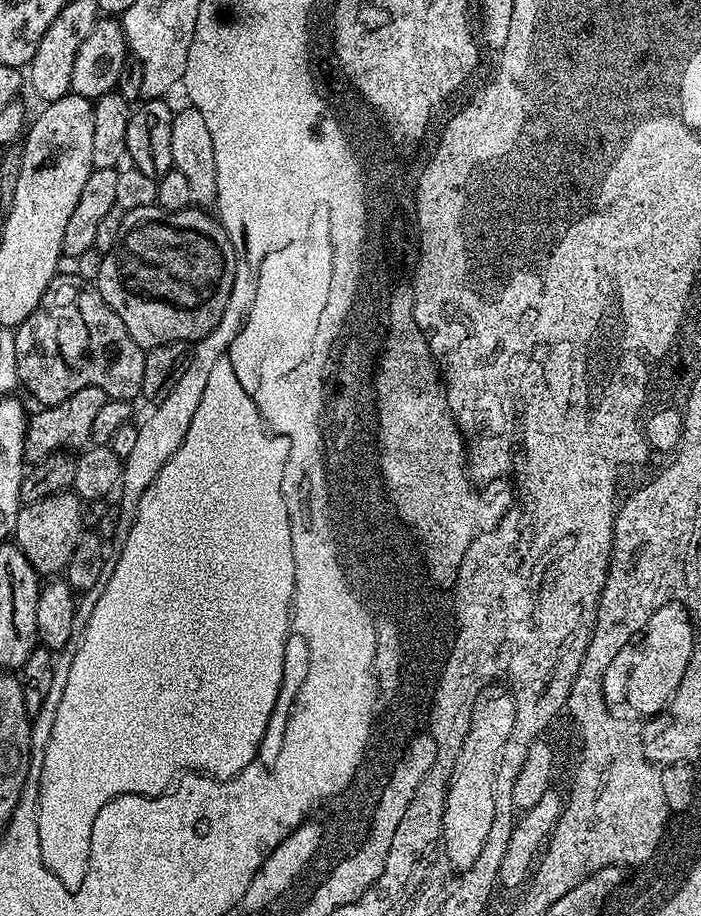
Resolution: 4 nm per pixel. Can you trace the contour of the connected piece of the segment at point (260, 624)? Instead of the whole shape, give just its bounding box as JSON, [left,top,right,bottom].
[38,354,294,878]

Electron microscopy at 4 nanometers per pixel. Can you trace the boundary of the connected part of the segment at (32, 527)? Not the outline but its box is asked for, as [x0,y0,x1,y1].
[14,490,86,578]

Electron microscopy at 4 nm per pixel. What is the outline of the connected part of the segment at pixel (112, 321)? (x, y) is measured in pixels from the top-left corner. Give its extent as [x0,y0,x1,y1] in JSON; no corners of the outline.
[14,274,145,405]

